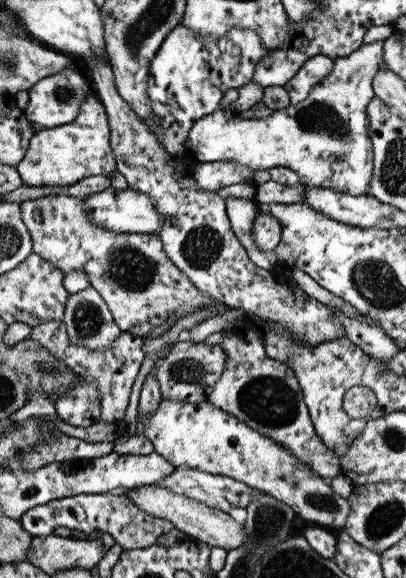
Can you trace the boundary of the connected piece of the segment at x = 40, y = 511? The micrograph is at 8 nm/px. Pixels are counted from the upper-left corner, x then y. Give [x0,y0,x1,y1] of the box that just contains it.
[19,492,175,550]

